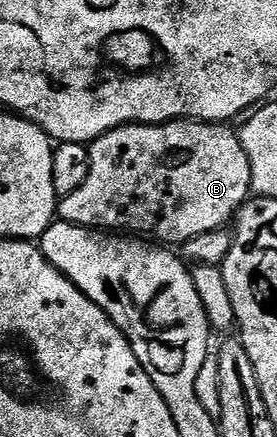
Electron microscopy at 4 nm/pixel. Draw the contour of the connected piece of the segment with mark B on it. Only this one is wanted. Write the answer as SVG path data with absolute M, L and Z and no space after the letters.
M178 119L165 121L161 125L121 125L117 129L107 131L88 146L89 170L87 171L87 179L83 179L83 187L79 187L79 191L71 191L71 195L60 198L57 217L72 225L83 225L102 231L120 231L122 234L136 235L141 239L152 239L165 247L179 247L187 239L195 239L204 233L228 226L234 220L237 210L251 197L247 151L243 151L240 136L234 130L232 133L229 128L230 126L225 123Z

